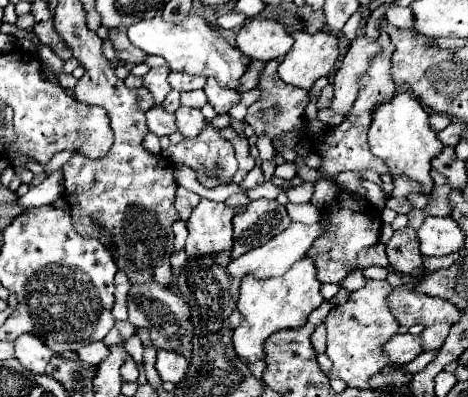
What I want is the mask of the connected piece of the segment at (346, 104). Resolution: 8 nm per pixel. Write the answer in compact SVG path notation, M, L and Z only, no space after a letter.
M360 35L352 41L348 53L342 59L342 65L334 77L334 97L330 101L330 111L348 115L352 111L352 105L358 95L358 79L362 73L366 73L370 59L376 57L382 51L380 43L376 39L370 39L366 35Z

